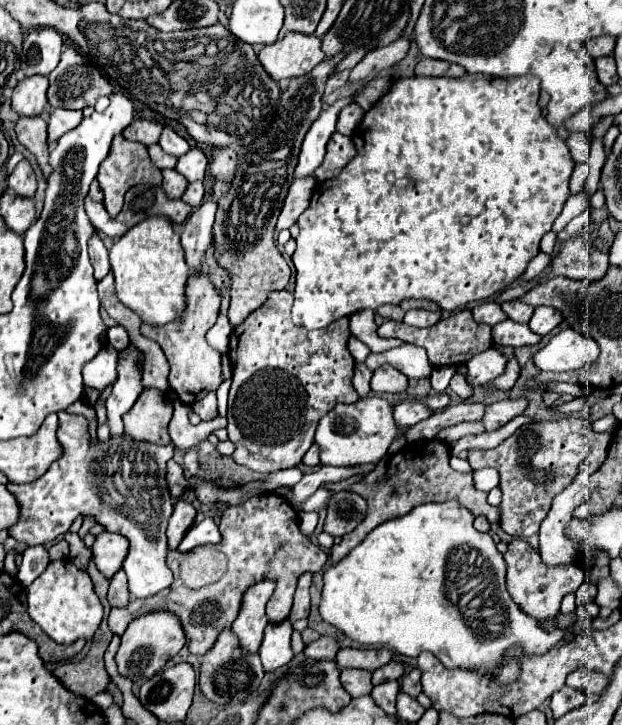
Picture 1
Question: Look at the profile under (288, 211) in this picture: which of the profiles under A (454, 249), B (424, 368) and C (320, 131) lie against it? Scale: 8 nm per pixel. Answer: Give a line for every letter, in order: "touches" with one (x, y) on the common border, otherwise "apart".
A: touches (309, 203)
B: apart
C: touches (302, 176)

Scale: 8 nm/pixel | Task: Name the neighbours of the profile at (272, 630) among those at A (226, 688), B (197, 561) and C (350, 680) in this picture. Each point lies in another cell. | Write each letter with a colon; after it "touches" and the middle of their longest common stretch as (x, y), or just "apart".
A: touches (261, 662)
B: touches (278, 622)
C: apart

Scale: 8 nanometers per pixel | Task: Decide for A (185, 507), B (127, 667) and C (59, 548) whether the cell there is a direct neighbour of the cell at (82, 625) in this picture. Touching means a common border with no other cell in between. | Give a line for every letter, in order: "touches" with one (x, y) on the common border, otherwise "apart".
A: apart
B: apart
C: touches (59, 559)

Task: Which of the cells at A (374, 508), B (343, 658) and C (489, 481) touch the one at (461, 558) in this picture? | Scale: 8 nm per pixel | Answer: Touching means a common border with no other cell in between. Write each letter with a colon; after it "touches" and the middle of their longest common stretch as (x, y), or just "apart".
A: touches (405, 514)
B: touches (379, 646)
C: apart

